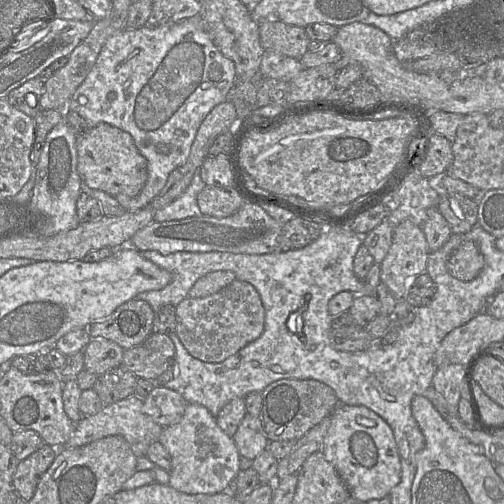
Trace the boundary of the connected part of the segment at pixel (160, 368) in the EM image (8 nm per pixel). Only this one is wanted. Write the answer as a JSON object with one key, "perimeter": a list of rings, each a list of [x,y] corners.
{"perimeter":[[[153,332],[142,344],[124,351],[122,366],[139,378],[156,380],[170,365],[175,365],[176,349],[168,334]]]}

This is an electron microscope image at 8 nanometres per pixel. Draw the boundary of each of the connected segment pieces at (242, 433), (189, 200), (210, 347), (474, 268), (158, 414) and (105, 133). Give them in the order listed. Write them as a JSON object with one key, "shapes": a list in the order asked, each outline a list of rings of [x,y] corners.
{"shapes":[[[[249,413],[243,418],[233,438],[241,457],[251,460],[267,450],[270,442],[265,435],[262,418]]],[[[196,173],[191,184],[176,200],[163,207],[154,215],[154,222],[181,220],[184,218],[202,215],[198,204],[197,195],[207,185]]],[[[235,279],[210,296],[182,300],[176,306],[176,319],[176,334],[190,355],[204,362],[220,363],[261,336],[265,310],[256,288]]],[[[463,242],[447,261],[449,274],[461,281],[474,280],[483,270],[485,260],[473,242]]],[[[156,386],[143,400],[145,413],[162,427],[178,423],[188,402],[178,392],[165,386]]],[[[99,123],[77,135],[77,171],[82,183],[112,196],[124,194],[137,196],[146,184],[147,160],[136,147],[132,136],[107,123]]]]}

